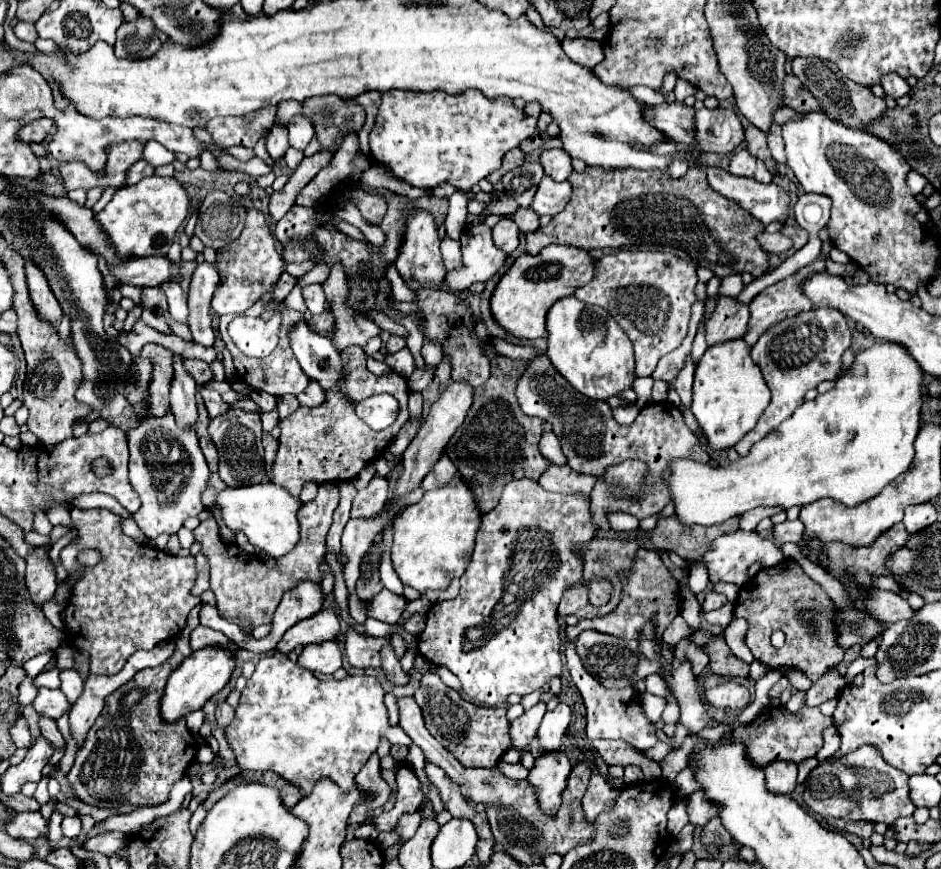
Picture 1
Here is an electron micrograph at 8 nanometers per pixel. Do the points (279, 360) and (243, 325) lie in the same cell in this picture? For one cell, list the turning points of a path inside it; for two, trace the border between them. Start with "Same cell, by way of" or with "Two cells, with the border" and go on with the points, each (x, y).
Two cells, with the border (248, 357), (265, 358), (265, 356), (269, 356), (269, 354), (272, 354), (273, 350), (275, 350), (275, 348), (277, 347), (280, 334)

